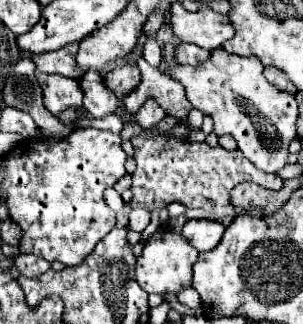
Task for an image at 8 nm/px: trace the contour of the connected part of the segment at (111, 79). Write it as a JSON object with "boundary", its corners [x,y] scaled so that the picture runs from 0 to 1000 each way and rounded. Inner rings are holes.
{"boundary":[[[399,201],[380,207],[366,225],[353,225],[340,238],[347,269],[360,269],[393,306],[406,306],[413,293],[426,293],[459,256],[465,256],[465,219],[452,201]]]}

